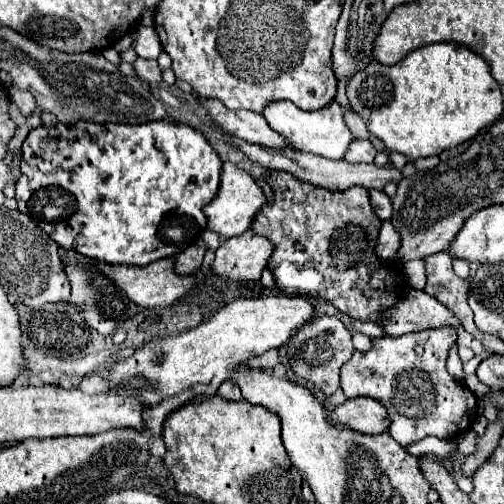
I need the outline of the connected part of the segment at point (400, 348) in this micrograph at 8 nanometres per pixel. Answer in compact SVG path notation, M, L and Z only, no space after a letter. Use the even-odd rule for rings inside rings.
M452 327L426 329L420 333L408 333L402 337L380 337L372 341L368 353L354 351L352 359L342 365L340 387L348 399L372 397L378 399L392 419L390 435L408 447L428 435L450 439L462 435L476 421L476 397L460 381L456 381L448 369L446 359L452 343L456 341ZM416 345L422 345L422 355L416 353Z

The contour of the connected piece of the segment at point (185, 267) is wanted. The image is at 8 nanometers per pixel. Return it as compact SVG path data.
M198 239L196 243L192 243L186 251L182 251L180 255L176 255L176 271L180 275L192 275L200 269L202 265L202 259L204 259L204 253L208 251L206 243L202 239Z

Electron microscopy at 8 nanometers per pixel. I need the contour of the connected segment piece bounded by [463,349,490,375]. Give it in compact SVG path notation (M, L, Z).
M484 349L483 352L478 355L475 355L472 359L463 363L463 371L465 375L474 374L480 362L486 357L488 357L488 355L490 355L490 352Z

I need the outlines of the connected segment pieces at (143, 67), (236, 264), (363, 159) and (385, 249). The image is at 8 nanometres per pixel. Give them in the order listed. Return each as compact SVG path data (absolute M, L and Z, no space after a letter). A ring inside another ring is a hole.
M138 57L134 61L134 71L136 71L136 77L150 87L156 87L162 83L162 71L160 71L158 63L152 59L140 59Z
M248 229L246 233L228 239L216 249L212 269L216 275L234 281L256 281L260 279L260 273L266 267L272 251L274 245L268 239Z
M356 139L348 153L346 153L346 161L350 163L374 163L374 157L376 157L376 147L372 145L372 141L366 141L366 139Z
M384 221L378 235L376 255L380 255L382 259L394 259L398 249L400 249L400 233L392 227L390 221Z

